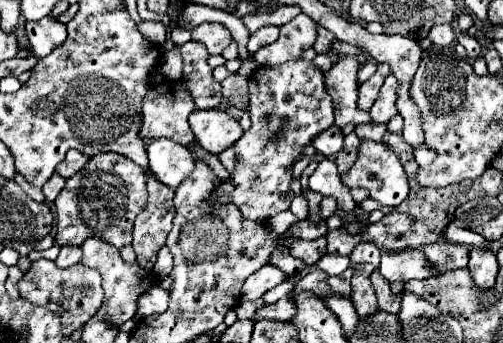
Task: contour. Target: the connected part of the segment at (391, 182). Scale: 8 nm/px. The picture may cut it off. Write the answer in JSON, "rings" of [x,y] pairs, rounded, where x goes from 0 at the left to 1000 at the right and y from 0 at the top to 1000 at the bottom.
{"rings":[[[718,411],[714,458],[710,458],[706,481],[694,493],[694,504],[682,510],[682,534],[694,551],[702,551],[702,545],[734,551],[742,580],[750,580],[757,598],[773,598],[773,603],[789,603],[813,563],[813,534],[809,534],[801,481],[793,475],[785,446],[769,423],[746,417],[746,411]]]}

